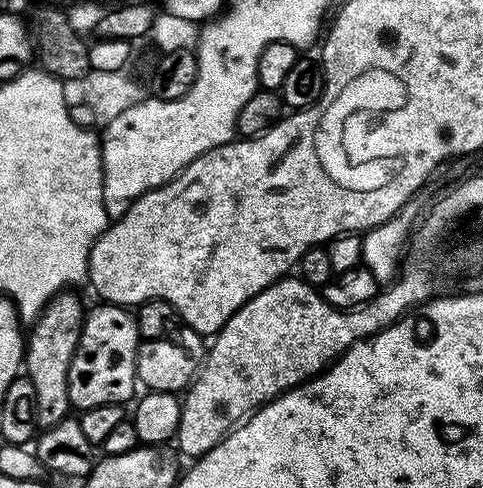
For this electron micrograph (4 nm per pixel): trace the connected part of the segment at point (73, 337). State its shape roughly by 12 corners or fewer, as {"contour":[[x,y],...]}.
{"contour":[[48,302],[27,335],[37,429],[69,415],[70,360],[85,307]]}

